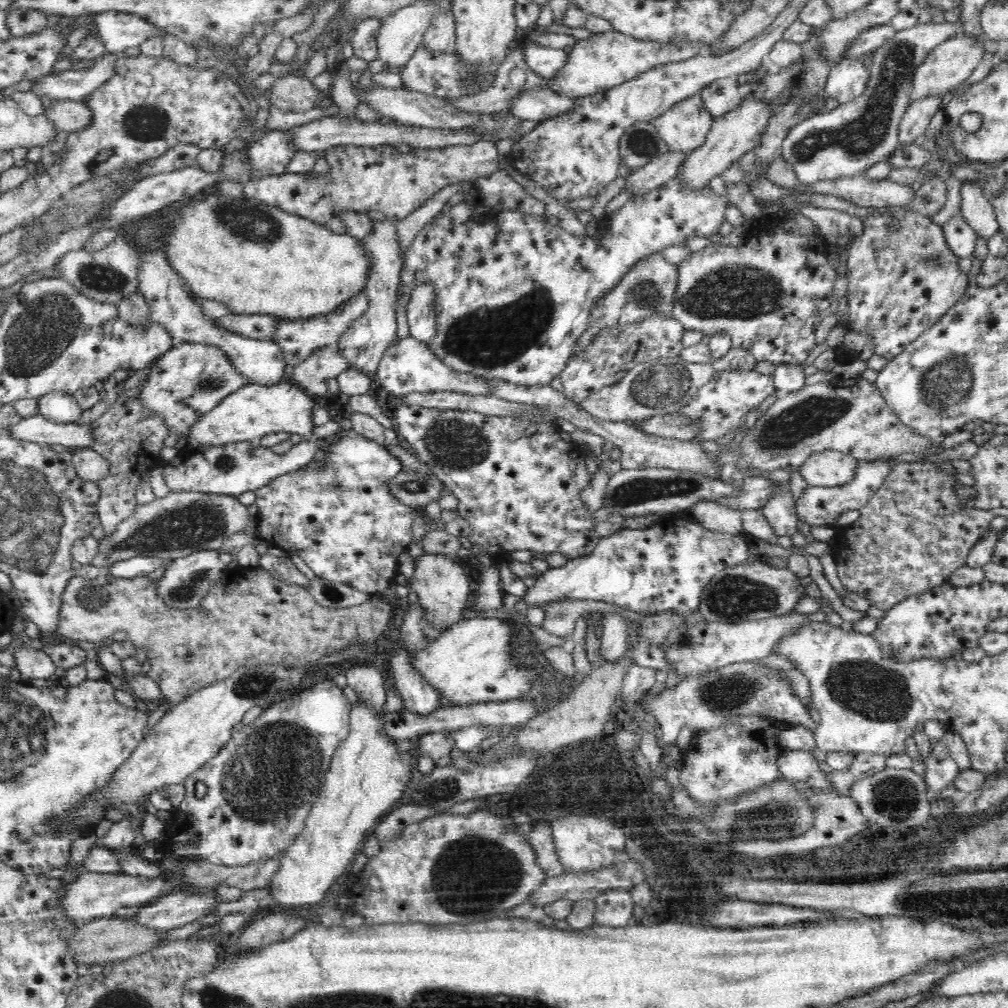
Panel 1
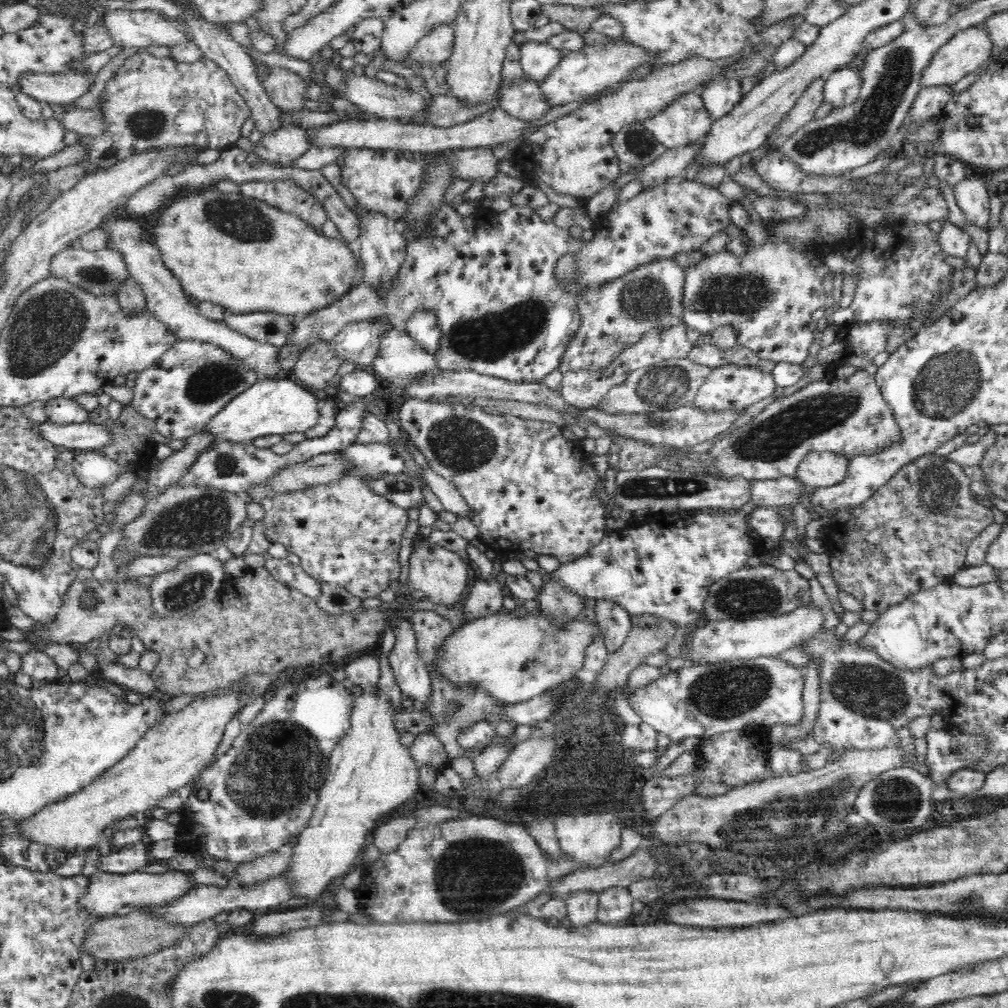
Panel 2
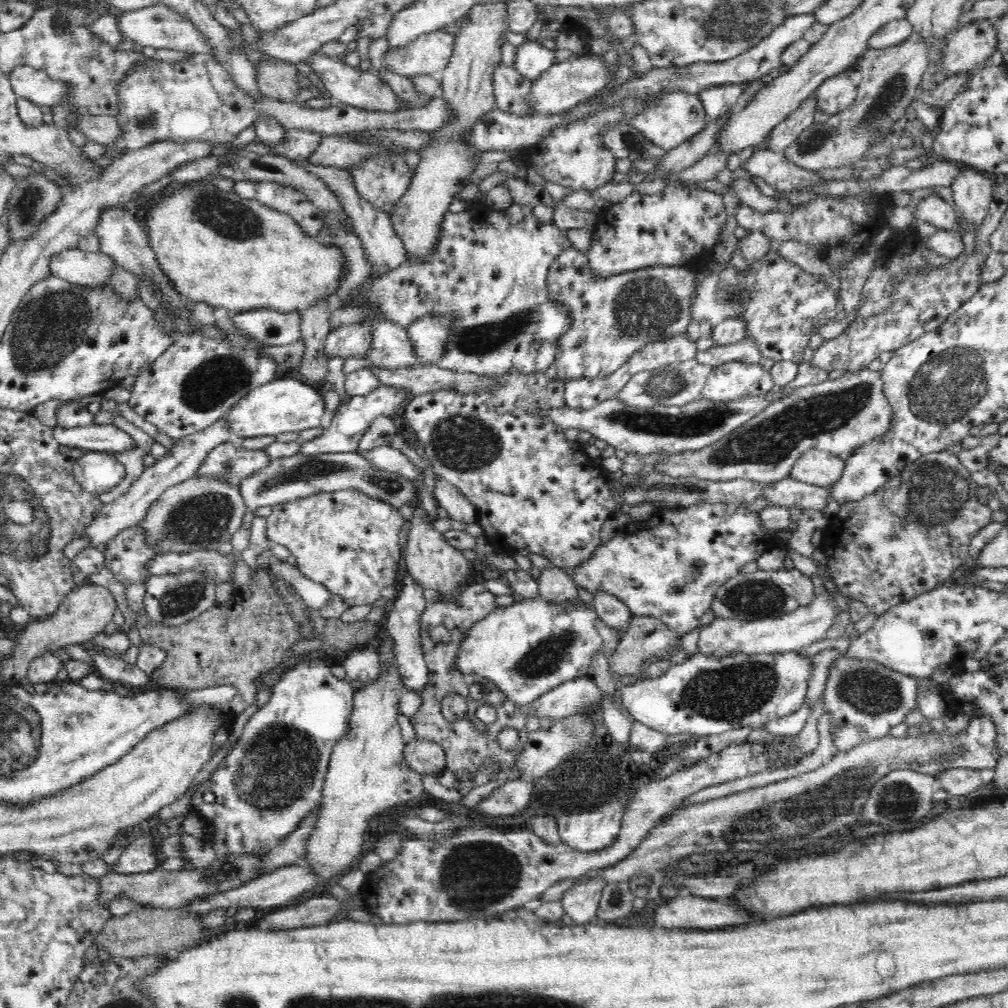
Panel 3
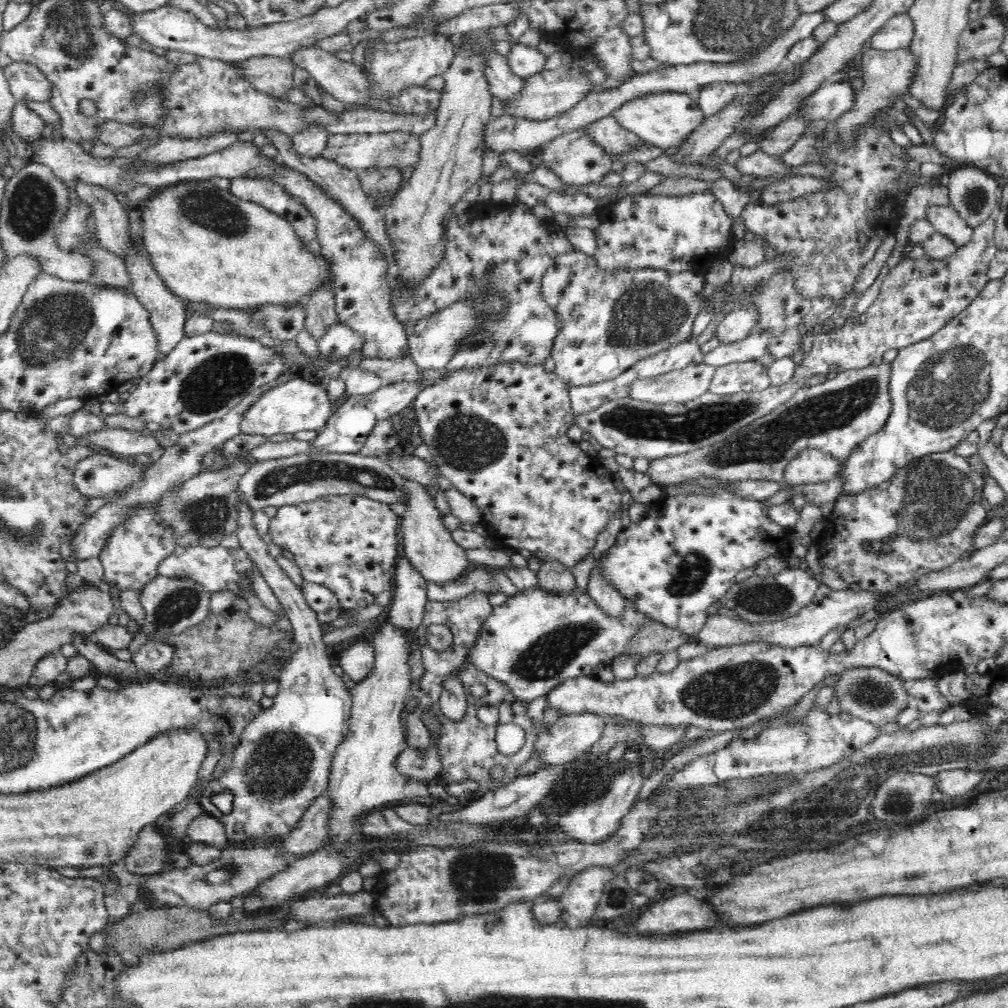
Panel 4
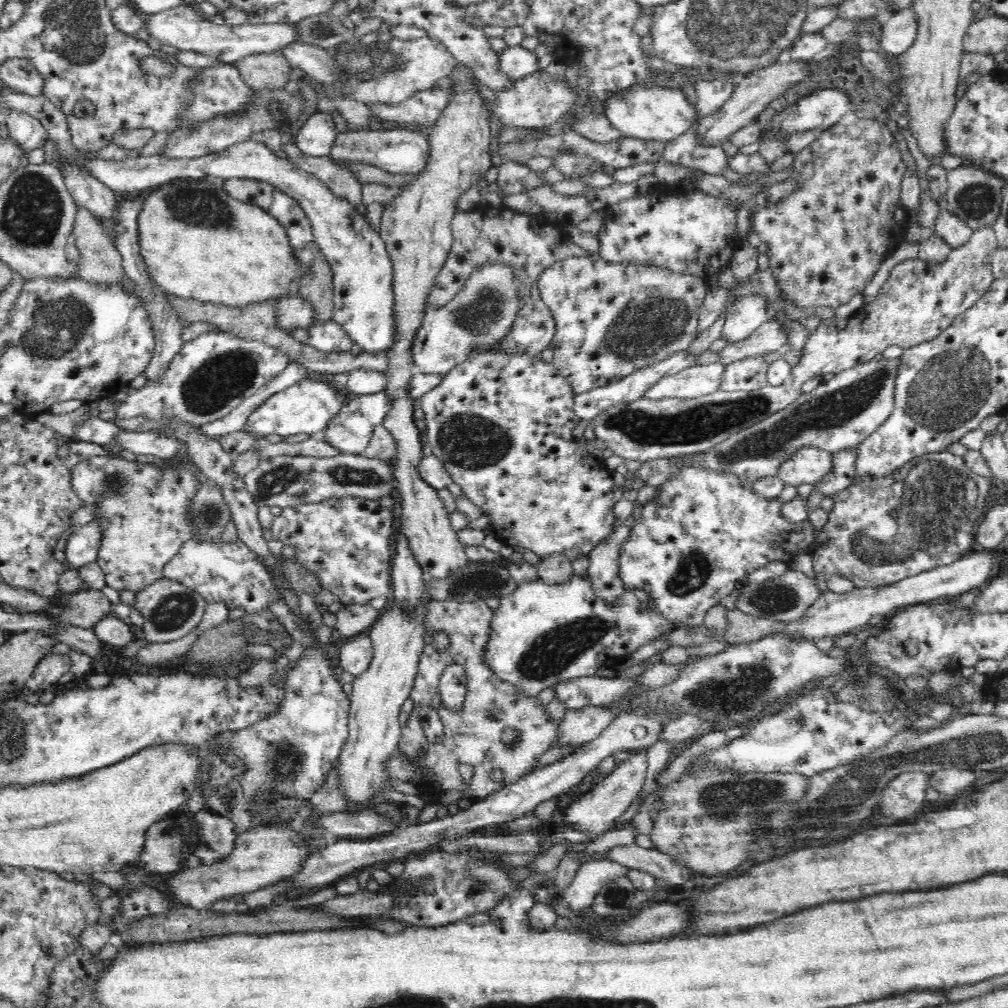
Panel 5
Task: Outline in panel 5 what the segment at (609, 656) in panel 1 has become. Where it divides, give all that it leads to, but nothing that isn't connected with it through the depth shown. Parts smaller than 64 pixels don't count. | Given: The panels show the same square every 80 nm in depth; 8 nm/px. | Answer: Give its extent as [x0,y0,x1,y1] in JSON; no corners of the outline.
[588,524,631,606]

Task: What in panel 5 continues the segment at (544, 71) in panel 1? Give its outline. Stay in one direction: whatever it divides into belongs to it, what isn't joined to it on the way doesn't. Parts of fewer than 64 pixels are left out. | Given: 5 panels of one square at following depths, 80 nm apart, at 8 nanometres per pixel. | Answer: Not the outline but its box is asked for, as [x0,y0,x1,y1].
[500,45,540,79]

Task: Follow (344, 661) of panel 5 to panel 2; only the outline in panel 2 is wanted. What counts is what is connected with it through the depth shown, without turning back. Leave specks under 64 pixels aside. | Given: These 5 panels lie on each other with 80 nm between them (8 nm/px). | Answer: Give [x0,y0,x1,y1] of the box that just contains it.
[344,655,381,693]

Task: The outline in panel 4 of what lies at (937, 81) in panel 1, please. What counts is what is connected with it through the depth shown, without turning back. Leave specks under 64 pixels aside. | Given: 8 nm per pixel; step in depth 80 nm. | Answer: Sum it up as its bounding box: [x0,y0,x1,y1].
[955,14,1005,66]

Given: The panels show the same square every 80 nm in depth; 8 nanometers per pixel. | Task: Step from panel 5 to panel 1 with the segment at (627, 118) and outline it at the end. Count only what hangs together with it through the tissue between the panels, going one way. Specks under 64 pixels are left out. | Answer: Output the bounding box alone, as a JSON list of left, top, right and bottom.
[650,93,714,155]

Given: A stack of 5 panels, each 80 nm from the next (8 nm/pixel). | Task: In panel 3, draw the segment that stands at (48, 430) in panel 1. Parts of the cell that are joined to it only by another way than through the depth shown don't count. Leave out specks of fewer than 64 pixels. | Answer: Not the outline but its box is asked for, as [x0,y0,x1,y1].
[51,423,136,452]

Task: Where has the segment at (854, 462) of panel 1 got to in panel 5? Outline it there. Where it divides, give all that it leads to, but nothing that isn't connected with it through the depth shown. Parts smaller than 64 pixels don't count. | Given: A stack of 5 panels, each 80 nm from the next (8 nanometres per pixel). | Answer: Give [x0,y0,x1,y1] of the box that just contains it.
[779,446,832,485]

